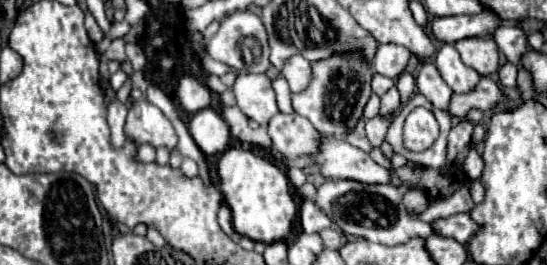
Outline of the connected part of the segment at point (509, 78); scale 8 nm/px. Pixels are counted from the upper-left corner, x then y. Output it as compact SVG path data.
M506 63L504 67L500 67L500 83L504 87L514 87L516 85L516 75L518 75L518 67L512 63Z

